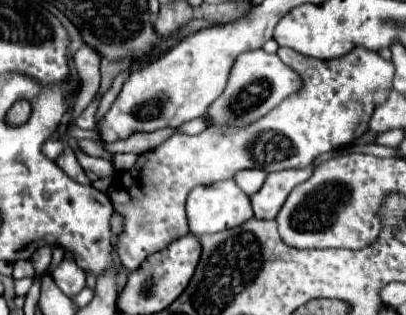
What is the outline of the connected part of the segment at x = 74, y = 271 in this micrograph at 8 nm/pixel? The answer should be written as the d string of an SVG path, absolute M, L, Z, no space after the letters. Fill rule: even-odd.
M62 261L52 271L52 279L60 287L60 291L68 297L78 295L86 287L86 273L74 261Z

